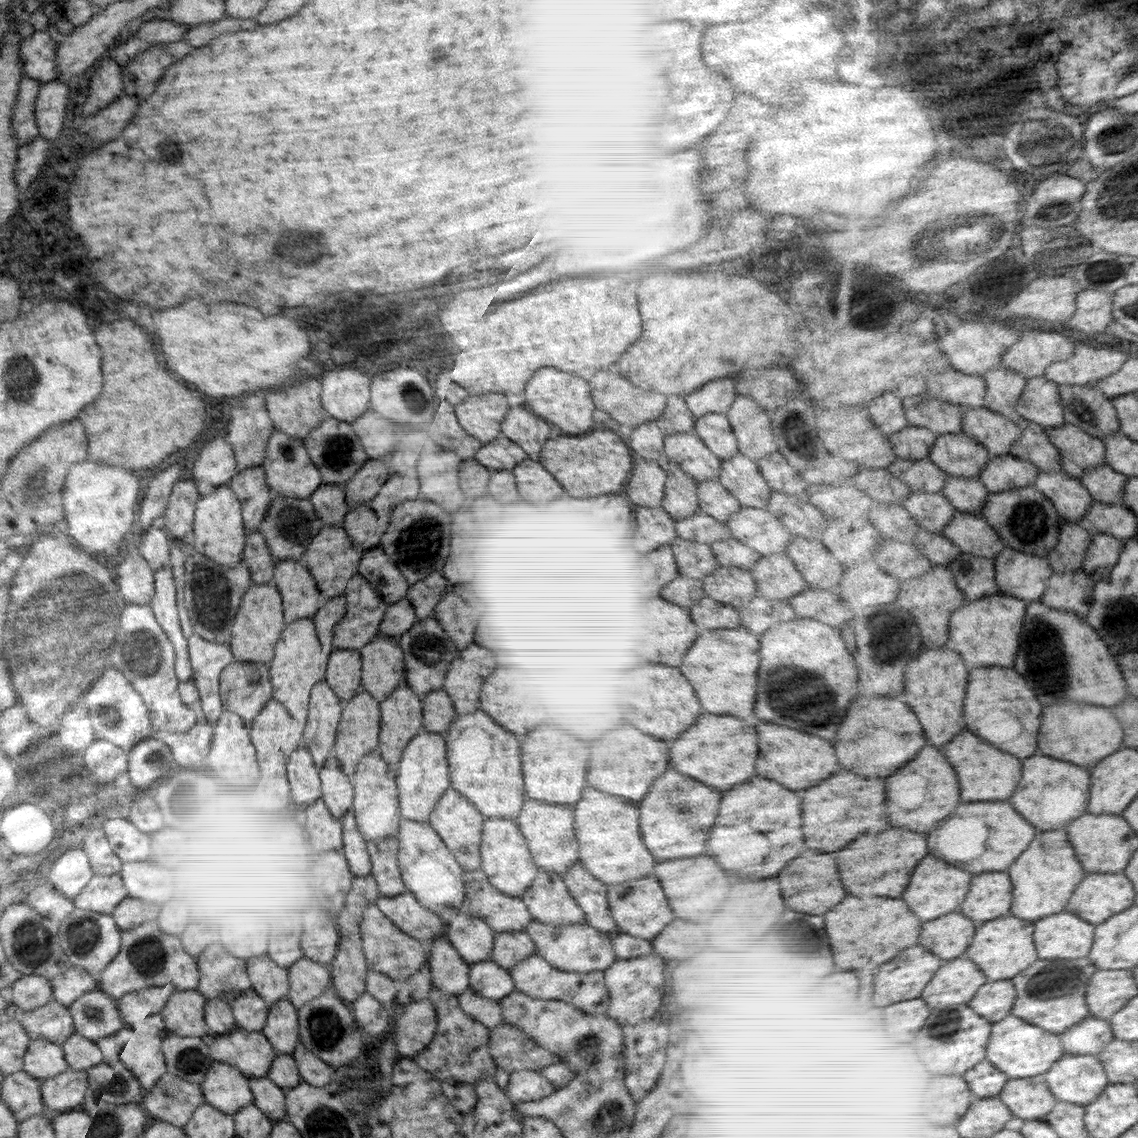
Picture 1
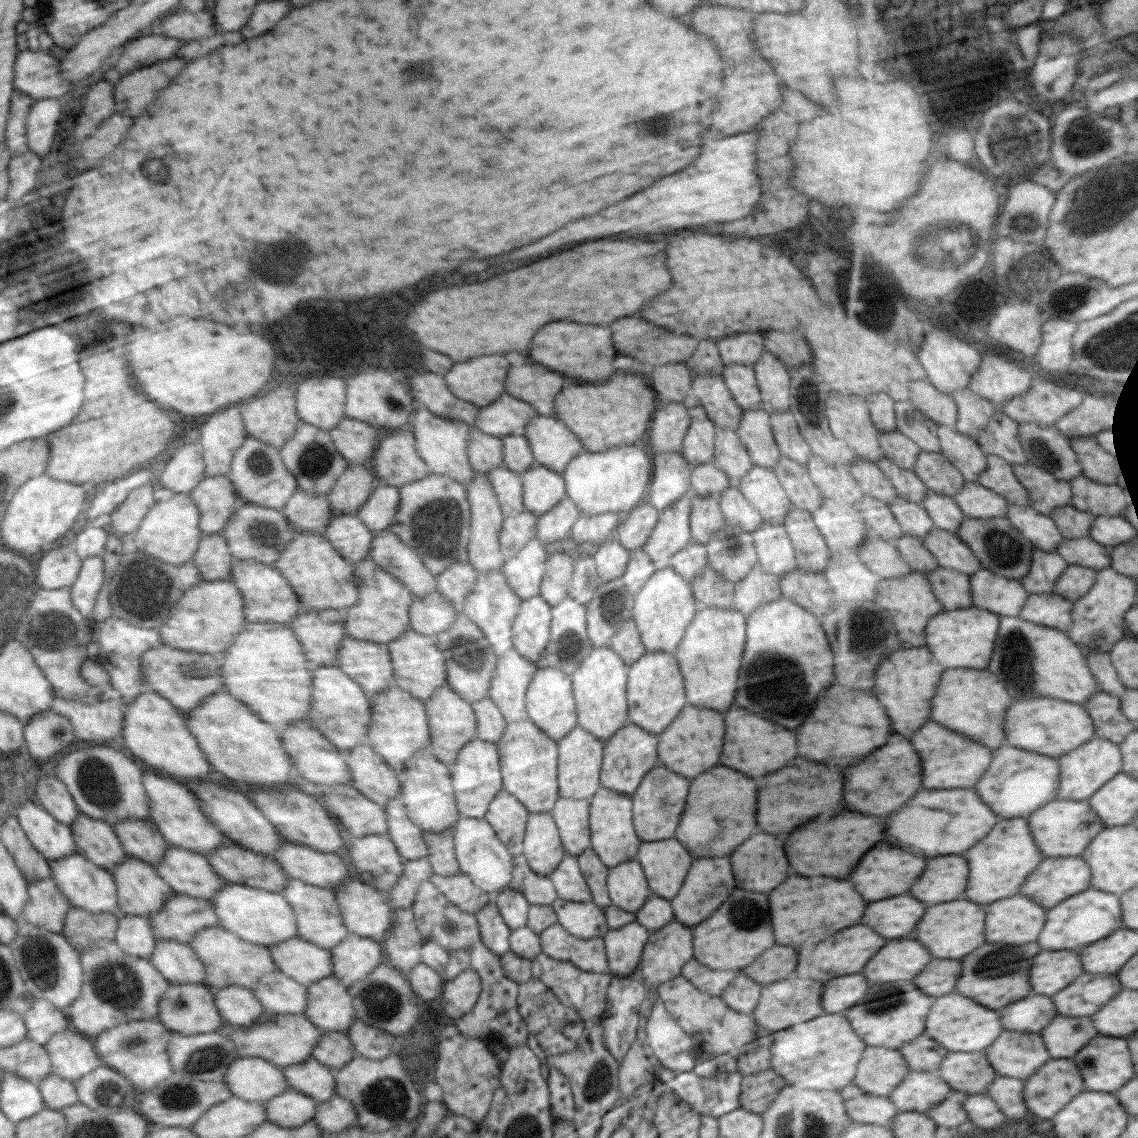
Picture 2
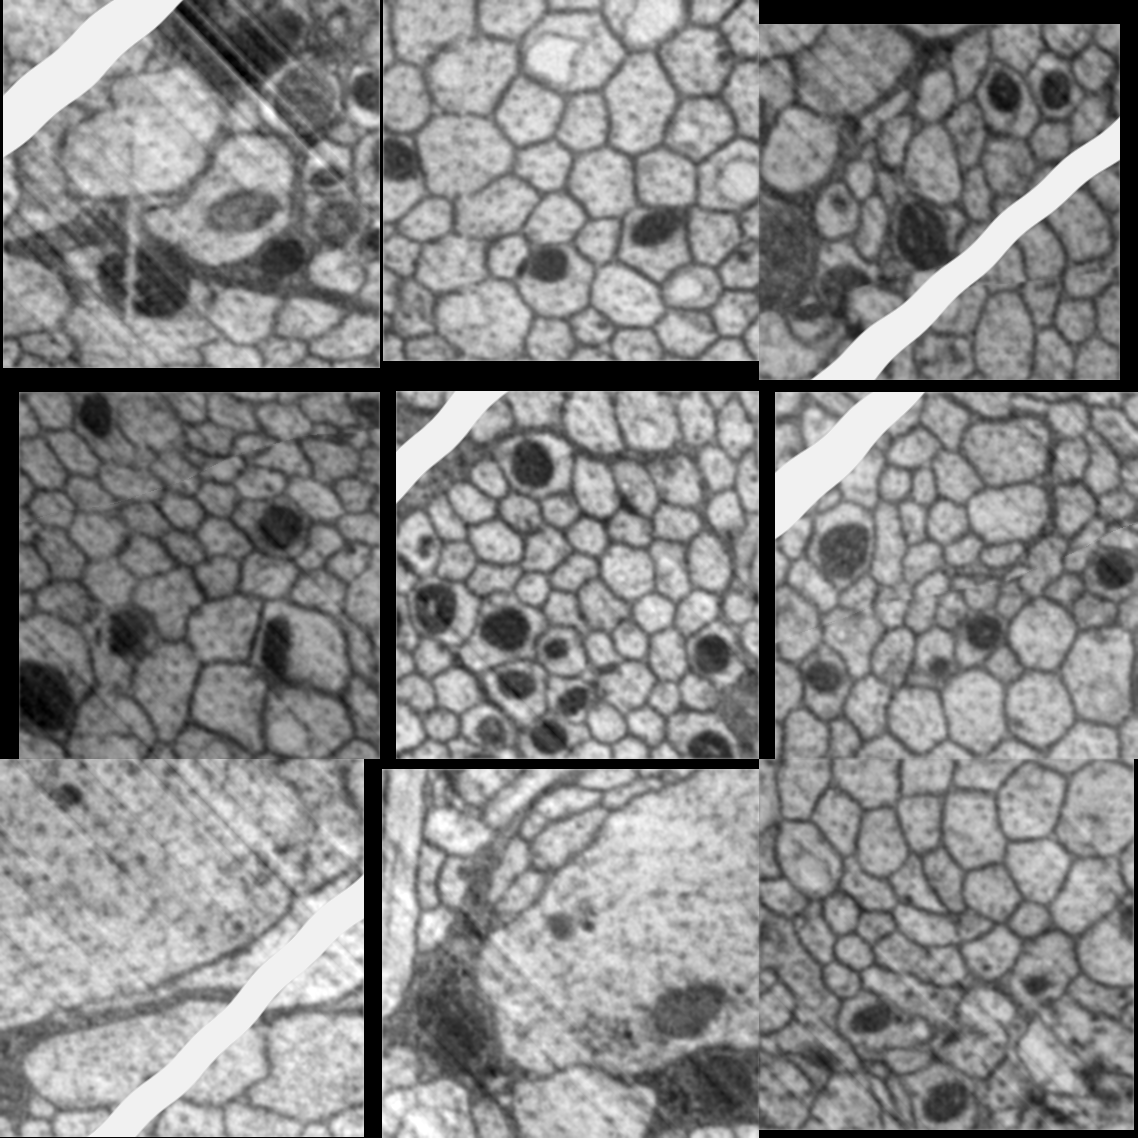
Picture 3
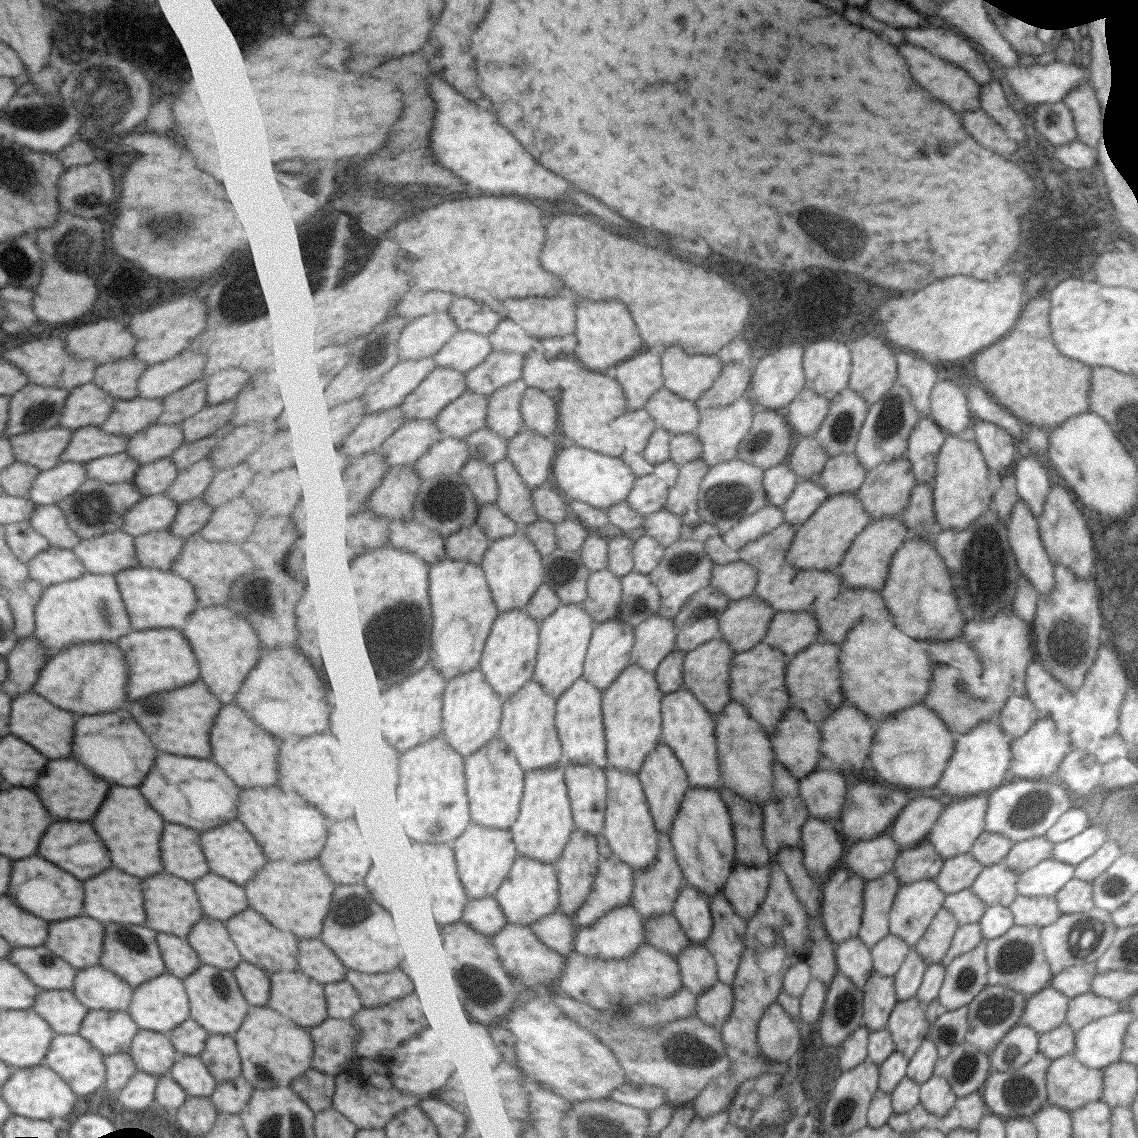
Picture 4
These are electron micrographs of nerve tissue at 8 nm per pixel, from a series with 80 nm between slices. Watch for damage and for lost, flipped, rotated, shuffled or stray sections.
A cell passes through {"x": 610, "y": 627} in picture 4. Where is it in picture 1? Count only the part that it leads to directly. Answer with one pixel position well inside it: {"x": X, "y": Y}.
{"x": 508, "y": 697}

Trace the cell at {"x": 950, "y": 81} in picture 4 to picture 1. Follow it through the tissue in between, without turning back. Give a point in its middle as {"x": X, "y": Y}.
{"x": 138, "y": 78}

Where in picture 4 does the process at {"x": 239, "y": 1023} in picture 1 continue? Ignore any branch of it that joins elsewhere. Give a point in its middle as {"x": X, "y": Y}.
{"x": 910, "y": 978}

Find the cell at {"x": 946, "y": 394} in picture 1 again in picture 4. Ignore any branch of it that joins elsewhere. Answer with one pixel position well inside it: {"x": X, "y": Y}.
{"x": 161, "y": 380}

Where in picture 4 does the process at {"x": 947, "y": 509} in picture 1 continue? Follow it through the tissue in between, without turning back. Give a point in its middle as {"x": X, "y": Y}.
{"x": 191, "y": 482}

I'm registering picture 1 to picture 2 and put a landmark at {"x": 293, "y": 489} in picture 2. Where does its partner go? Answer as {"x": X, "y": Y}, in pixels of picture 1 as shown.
{"x": 316, "y": 476}

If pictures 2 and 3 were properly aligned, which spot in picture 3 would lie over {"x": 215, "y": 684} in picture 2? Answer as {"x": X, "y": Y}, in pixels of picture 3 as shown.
{"x": 972, "y": 367}

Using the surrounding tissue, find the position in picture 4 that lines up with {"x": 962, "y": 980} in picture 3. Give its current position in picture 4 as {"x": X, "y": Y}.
{"x": 569, "y": 1000}

